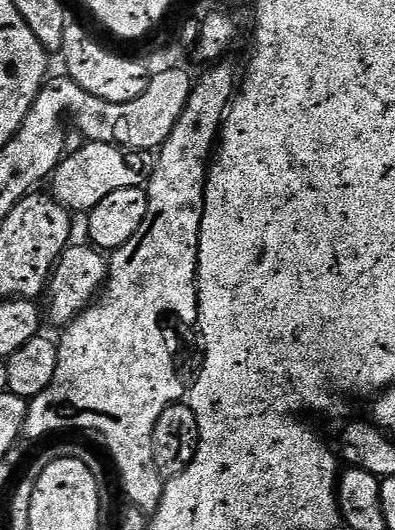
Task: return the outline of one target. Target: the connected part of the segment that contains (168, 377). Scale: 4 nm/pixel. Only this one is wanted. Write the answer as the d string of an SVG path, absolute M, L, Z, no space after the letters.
M224 63L207 67L203 71L206 73L197 77L190 91L188 106L184 106L184 114L180 114L180 122L176 122L172 134L168 134L154 160L154 173L150 175L146 188L148 214L144 214L140 230L136 230L124 246L109 253L108 275L100 295L89 308L61 329L62 340L57 341L56 374L48 390L29 401L26 409L24 432L34 440L49 432L62 432L65 428L99 432L114 455L114 464L122 475L126 496L131 500L129 503L147 514L153 513L162 501L164 487L164 477L152 454L152 432L156 430L160 414L164 414L170 404L179 403L188 392L187 385L182 385L182 376L174 361L174 344L166 337L166 328L162 323L169 316L190 326L198 322L198 239L202 208L206 204L208 161L219 143L222 122L236 95L234 68Z

